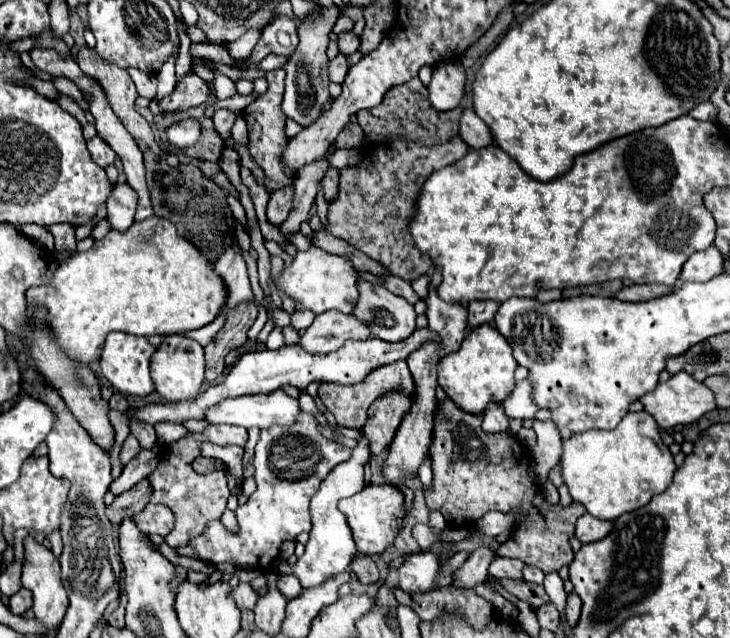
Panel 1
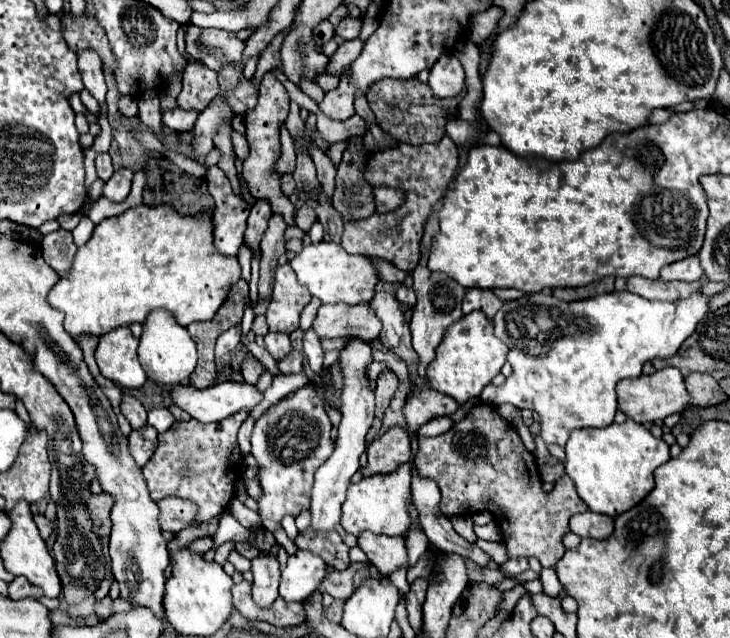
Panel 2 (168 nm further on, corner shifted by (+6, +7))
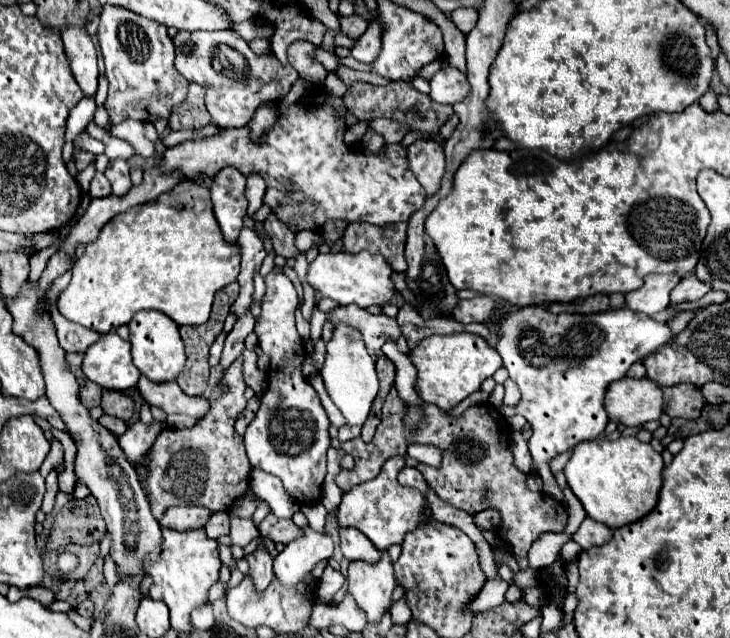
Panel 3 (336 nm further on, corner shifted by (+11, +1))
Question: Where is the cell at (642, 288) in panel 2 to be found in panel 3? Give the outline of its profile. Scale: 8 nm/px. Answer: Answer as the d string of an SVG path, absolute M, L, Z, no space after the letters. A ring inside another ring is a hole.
M694 273L686 275L670 293L670 301L672 303L682 303L682 301L698 301L700 297L704 297L708 291L712 289L712 285L708 285L706 281L700 281L698 277L694 277Z

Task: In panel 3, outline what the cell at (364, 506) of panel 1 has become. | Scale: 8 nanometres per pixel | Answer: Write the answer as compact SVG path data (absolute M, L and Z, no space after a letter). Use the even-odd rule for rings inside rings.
M392 457L382 465L382 471L376 479L360 483L342 495L338 509L338 523L342 527L360 529L376 549L388 549L394 543L402 543L404 535L420 525L426 511L426 499L418 489L408 489L398 483L398 473L404 467L406 457Z

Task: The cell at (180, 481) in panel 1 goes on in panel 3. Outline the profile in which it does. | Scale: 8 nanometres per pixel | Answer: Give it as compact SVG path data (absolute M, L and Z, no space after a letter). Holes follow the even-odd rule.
M238 357L220 383L226 383L230 391L220 395L218 389L210 395L210 411L190 429L164 429L154 447L148 467L148 489L150 505L156 507L156 519L168 507L176 505L202 505L210 511L228 511L228 507L246 493L250 485L250 463L244 451L242 437L234 431L234 421L246 407L244 399L244 375L242 357Z

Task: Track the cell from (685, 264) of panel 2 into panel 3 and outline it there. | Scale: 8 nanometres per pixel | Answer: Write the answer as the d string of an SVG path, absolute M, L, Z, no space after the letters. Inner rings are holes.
M648 275L644 285L626 295L626 307L646 315L654 315L668 307L670 291L680 281L678 275Z

